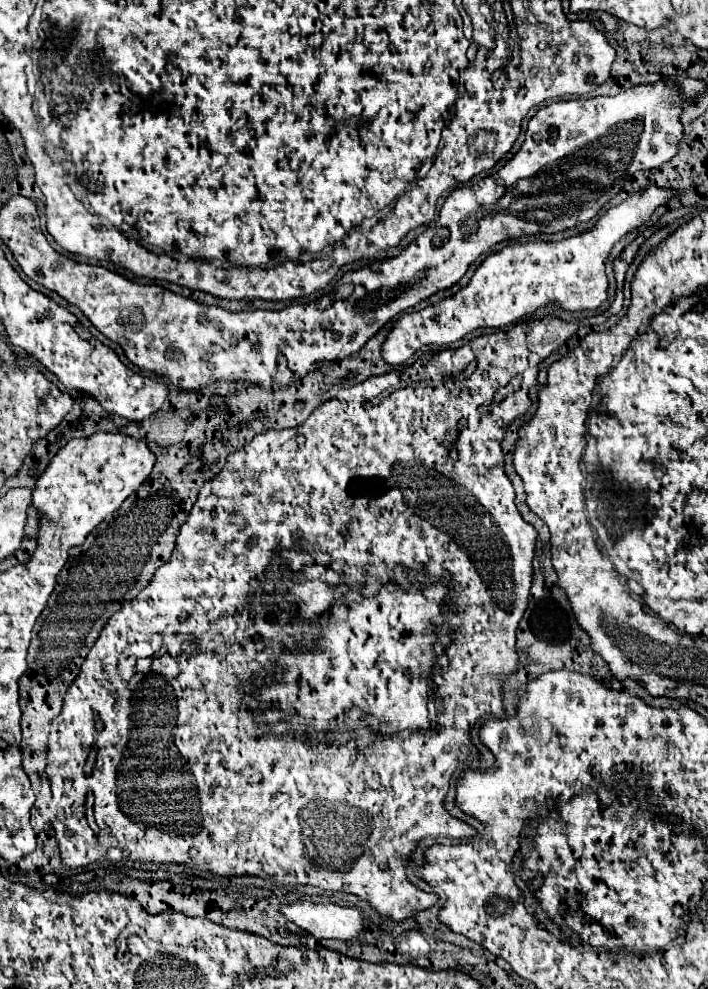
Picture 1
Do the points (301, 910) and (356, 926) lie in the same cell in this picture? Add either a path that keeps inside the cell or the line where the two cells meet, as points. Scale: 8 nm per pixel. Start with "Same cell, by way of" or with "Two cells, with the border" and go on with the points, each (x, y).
Same cell, by way of (329, 920)

